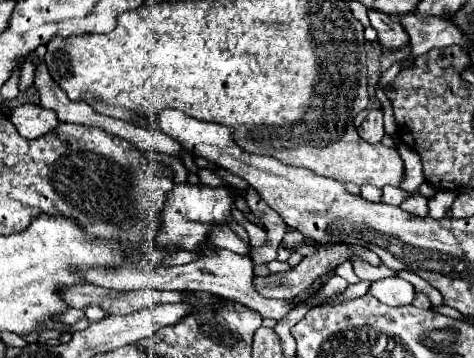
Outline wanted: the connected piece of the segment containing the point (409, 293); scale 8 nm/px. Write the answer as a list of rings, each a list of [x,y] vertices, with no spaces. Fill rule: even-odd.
[[[392,276],[392,278],[382,278],[370,284],[368,290],[374,298],[378,298],[380,302],[388,304],[388,306],[404,306],[404,304],[412,304],[416,298],[416,290],[410,282]]]

